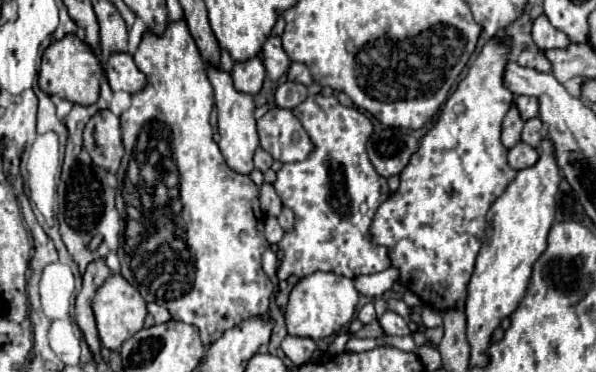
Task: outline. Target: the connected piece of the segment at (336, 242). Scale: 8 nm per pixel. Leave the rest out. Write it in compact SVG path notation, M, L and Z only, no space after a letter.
M309 95L301 105L293 109L293 115L301 121L303 129L313 139L315 149L307 161L283 163L283 167L277 171L277 181L273 183L283 205L295 213L293 231L287 231L283 239L277 243L283 251L283 261L277 269L277 277L285 281L289 275L305 277L313 271L333 271L337 275L355 279L359 275L385 271L391 265L389 255L385 255L385 247L373 247L369 239L369 223L377 207L389 197L387 179L377 175L365 151L365 143L373 133L371 121L359 109L343 107L335 95Z

